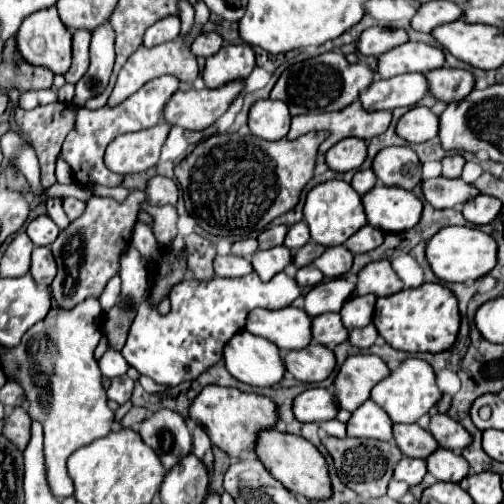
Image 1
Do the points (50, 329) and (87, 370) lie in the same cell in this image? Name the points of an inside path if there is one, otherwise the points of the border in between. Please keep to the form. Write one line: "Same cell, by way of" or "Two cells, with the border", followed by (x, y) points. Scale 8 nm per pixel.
Same cell, by way of (65, 352)

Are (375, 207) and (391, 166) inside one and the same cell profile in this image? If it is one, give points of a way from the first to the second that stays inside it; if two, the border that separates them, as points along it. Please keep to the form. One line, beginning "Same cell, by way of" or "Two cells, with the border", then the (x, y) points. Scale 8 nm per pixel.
Two cells, with the border (378, 182), (382, 183), (384, 186), (404, 188), (404, 190), (412, 191)

